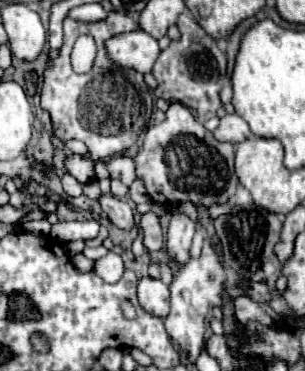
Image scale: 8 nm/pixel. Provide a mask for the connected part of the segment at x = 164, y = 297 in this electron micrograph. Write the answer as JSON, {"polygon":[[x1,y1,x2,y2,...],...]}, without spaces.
{"polygon":[[150,276,140,278,138,300,140,300,140,306,154,316,164,318,168,314,170,292,168,292,168,286,162,280,156,280,156,278,150,278]]}

